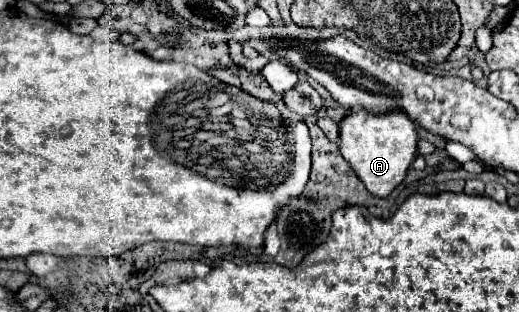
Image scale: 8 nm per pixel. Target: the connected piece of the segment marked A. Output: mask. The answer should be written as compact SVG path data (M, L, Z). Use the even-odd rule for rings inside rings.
M352 109L340 123L340 153L352 165L372 195L388 197L400 185L418 157L418 131L412 119L402 109L388 109L384 113L368 113Z

